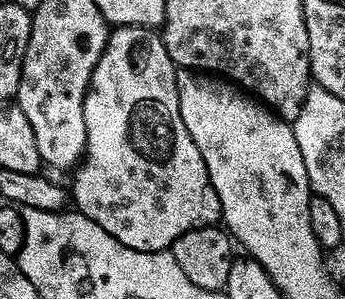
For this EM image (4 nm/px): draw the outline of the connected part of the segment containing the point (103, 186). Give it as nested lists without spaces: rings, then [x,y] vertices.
[[[120,25],[109,30],[106,46],[90,76],[90,86],[86,89],[84,99],[84,127],[86,128],[86,152],[77,166],[74,177],[74,201],[77,212],[92,219],[108,235],[112,235],[120,243],[145,253],[161,253],[169,250],[180,235],[189,229],[201,229],[204,225],[214,225],[221,218],[222,204],[216,195],[216,187],[212,187],[208,167],[204,163],[204,155],[200,155],[200,147],[192,143],[192,135],[188,135],[188,127],[184,127],[184,119],[180,119],[180,99],[176,87],[176,66],[168,55],[166,44],[153,28],[145,25]]]

